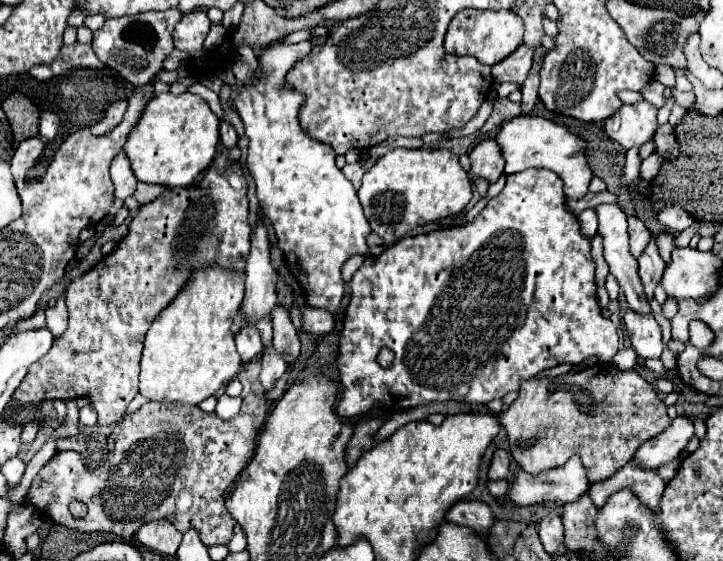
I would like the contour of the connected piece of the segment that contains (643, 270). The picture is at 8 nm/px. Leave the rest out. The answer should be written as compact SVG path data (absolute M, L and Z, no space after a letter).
M654 238L646 246L646 250L640 254L638 264L640 264L638 272L640 272L642 284L644 284L644 292L646 292L648 300L652 300L654 298L654 288L660 282L662 272L664 272L664 260L660 258L660 252L656 250L656 240Z

